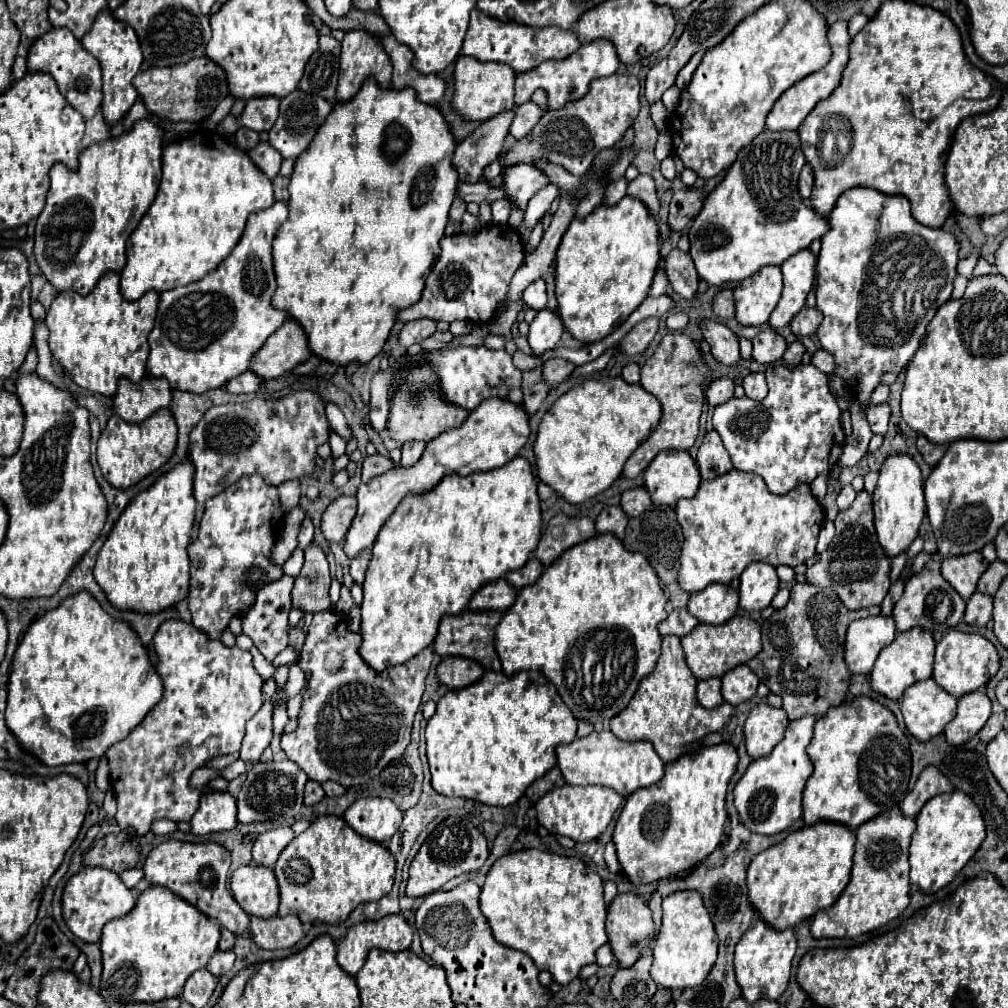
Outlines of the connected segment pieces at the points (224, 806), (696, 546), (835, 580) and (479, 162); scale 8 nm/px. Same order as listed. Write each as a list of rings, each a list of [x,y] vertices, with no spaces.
[[[213,790],[201,796],[199,808],[191,818],[193,834],[209,834],[231,830],[237,824],[237,804],[229,792]]]
[[[731,470],[719,478],[703,480],[693,498],[681,498],[677,502],[675,514],[685,534],[685,542],[681,550],[679,586],[687,592],[697,592],[713,582],[729,584],[733,578],[739,578],[745,566],[751,562],[767,562],[771,566],[805,564],[805,560],[815,556],[817,536],[825,520],[823,508],[813,496],[809,484],[799,484],[789,494],[777,496],[769,492],[761,476],[741,470]]]
[[[867,490],[857,492],[857,498],[853,500],[851,508],[837,514],[835,528],[837,528],[837,534],[833,542],[821,554],[821,560],[807,570],[807,582],[815,586],[831,588],[849,610],[881,604],[891,586],[891,580],[889,580],[891,558],[885,556],[883,548],[877,542],[871,496]]]
[[[517,106],[481,122],[473,134],[459,142],[453,154],[453,166],[457,166],[461,182],[477,182],[485,166],[499,158],[515,112]]]

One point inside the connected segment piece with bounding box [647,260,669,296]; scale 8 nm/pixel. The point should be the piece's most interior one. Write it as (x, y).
(659, 287)

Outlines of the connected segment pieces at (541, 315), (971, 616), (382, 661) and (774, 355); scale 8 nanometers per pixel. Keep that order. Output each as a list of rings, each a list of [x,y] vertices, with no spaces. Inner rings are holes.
[[[547,308],[539,310],[535,320],[529,326],[529,336],[527,336],[533,354],[541,354],[545,350],[555,348],[557,342],[561,340],[563,330],[565,330],[565,326],[555,312],[551,312]]]
[[[973,592],[973,596],[967,600],[965,622],[971,626],[985,626],[991,620],[991,612],[993,612],[993,598],[983,592]]]
[[[513,458],[511,462],[507,462],[503,468],[495,468],[489,472],[477,472],[477,474],[469,474],[469,476],[459,476],[459,474],[449,474],[445,476],[437,486],[433,486],[431,490],[423,492],[423,494],[409,494],[401,500],[401,504],[397,506],[397,510],[393,512],[393,516],[389,518],[389,522],[385,522],[385,526],[381,528],[377,542],[373,546],[373,558],[371,564],[367,568],[365,574],[365,582],[363,582],[363,602],[361,602],[361,636],[363,636],[363,644],[359,648],[361,658],[375,670],[385,670],[389,666],[397,666],[403,664],[405,660],[413,658],[415,654],[419,654],[419,650],[427,648],[433,644],[435,636],[437,636],[437,628],[439,628],[439,620],[443,614],[457,614],[463,608],[467,608],[467,602],[471,598],[471,594],[481,588],[487,582],[499,580],[501,576],[505,576],[511,570],[517,570],[521,566],[525,566],[525,562],[531,558],[531,552],[537,548],[539,538],[541,538],[541,526],[543,526],[543,518],[541,518],[541,500],[537,494],[537,476],[533,472],[533,466],[527,458]]]
[[[773,328],[761,330],[753,338],[753,360],[759,364],[771,364],[779,360],[787,350],[787,342],[781,334],[777,334]]]

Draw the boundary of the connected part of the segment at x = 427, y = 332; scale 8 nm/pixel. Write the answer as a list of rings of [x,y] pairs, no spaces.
[[[425,318],[425,320],[413,320],[403,326],[399,332],[399,344],[403,348],[409,348],[411,344],[421,344],[425,338],[429,338],[435,332],[435,322]]]

